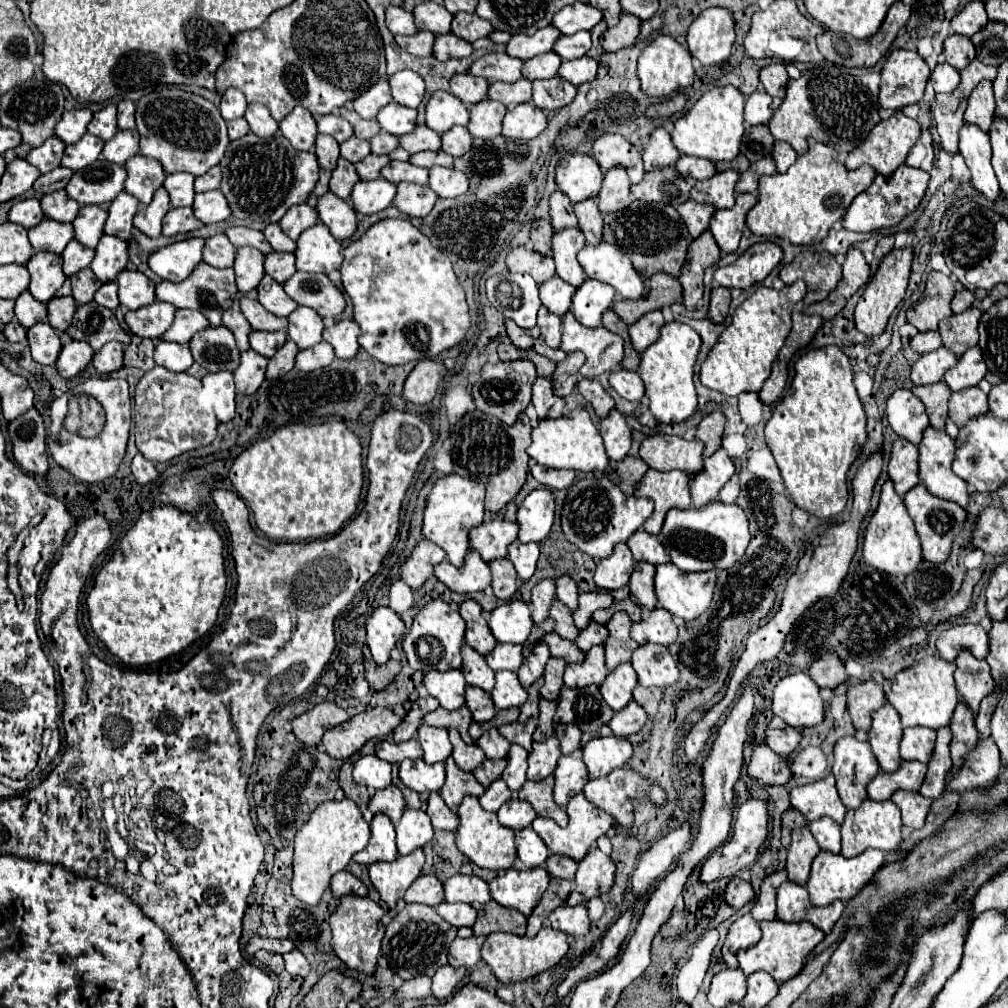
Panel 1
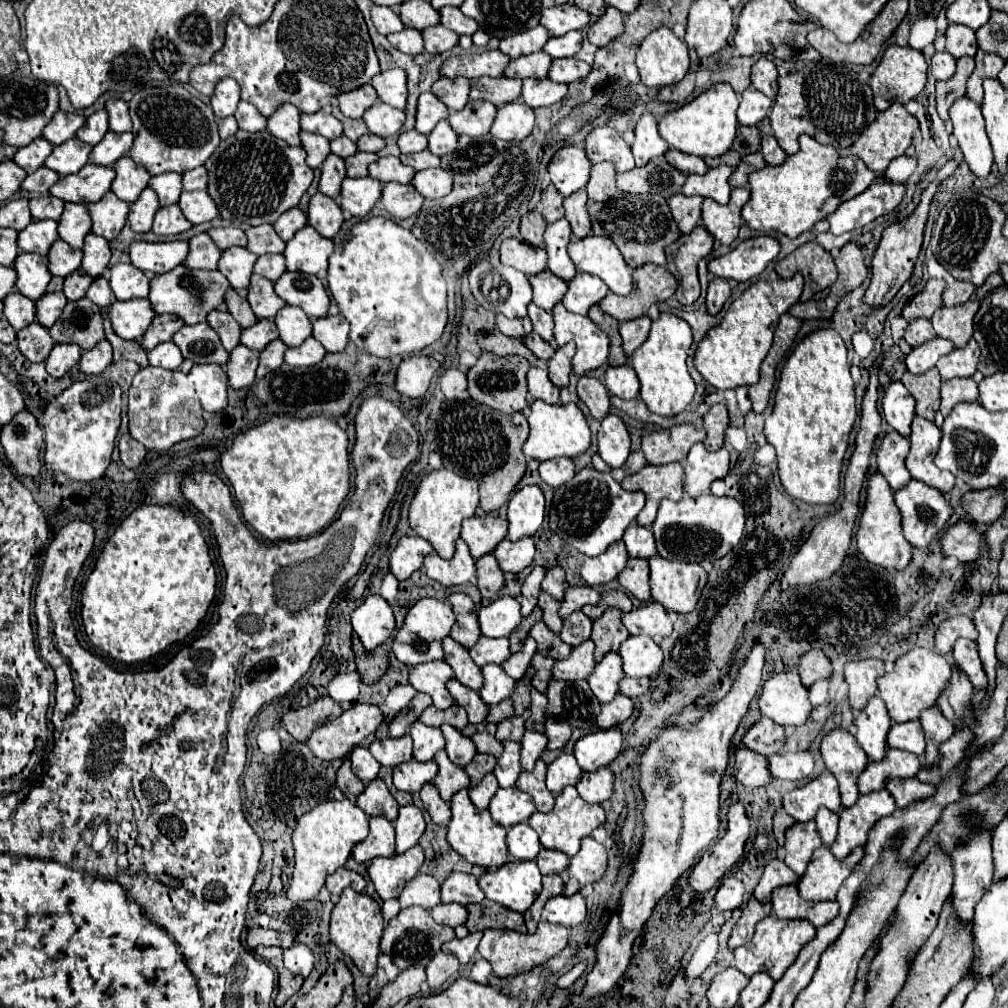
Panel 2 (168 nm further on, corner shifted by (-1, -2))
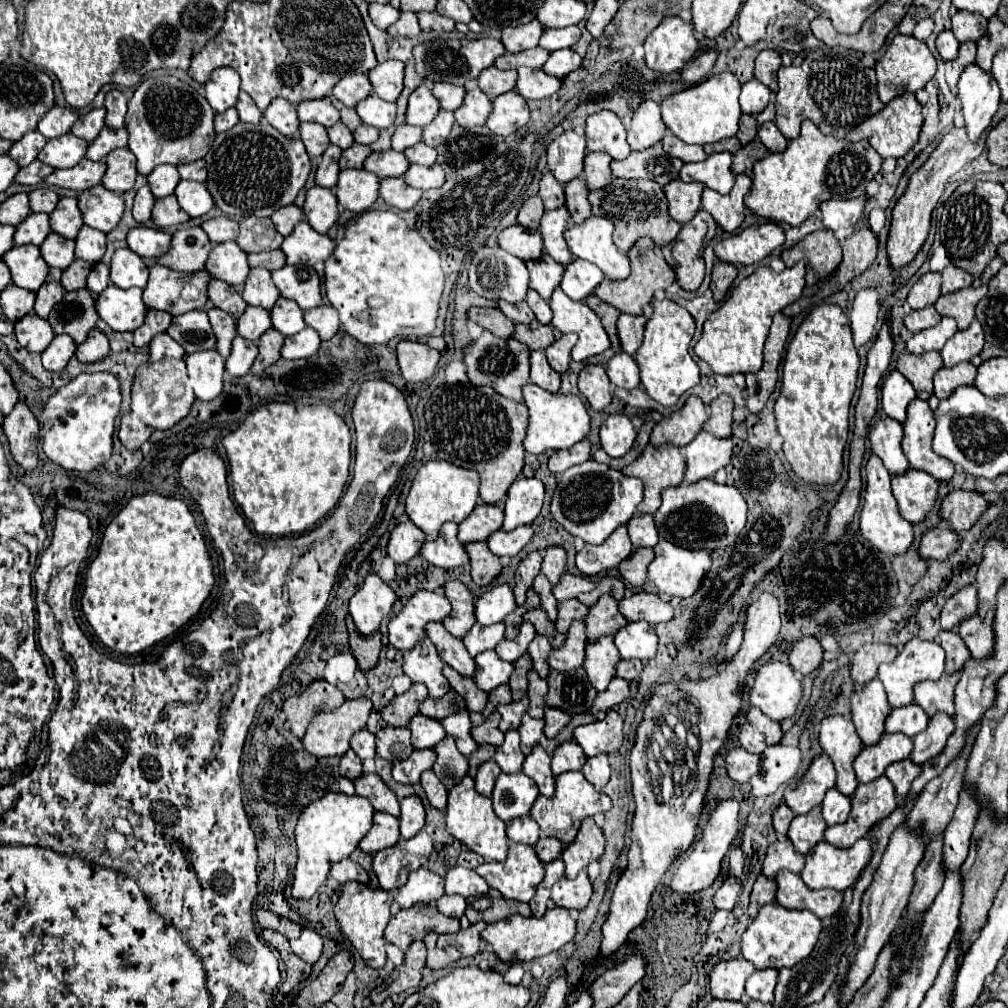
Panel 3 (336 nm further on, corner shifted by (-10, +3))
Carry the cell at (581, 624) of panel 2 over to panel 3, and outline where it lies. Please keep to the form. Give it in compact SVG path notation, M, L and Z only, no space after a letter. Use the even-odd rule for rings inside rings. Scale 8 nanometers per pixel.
M568 599L558 603L558 621L554 625L560 633L566 633L574 619L584 621L586 615L588 615L588 607L584 603L580 603L578 599Z

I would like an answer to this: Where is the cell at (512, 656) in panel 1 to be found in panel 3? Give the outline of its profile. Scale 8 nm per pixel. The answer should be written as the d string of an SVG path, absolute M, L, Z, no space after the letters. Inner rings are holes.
M476 623L462 641L464 641L468 653L474 657L482 651L494 649L504 639L504 629L506 629L504 623L496 623L496 625L490 625L490 627Z

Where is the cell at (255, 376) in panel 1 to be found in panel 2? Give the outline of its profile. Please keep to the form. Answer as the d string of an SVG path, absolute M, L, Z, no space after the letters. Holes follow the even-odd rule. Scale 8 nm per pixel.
M243 344L235 346L229 354L227 362L227 378L229 386L233 388L247 388L255 380L255 370L257 370L257 358L259 354L245 348Z

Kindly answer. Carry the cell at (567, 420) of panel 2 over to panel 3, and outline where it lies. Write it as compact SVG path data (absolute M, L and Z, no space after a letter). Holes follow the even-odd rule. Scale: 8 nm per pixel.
M534 383L524 385L524 401L530 411L528 435L524 441L524 449L528 453L550 453L558 449L570 449L574 443L586 439L590 433L590 415L578 395L564 393L548 393Z

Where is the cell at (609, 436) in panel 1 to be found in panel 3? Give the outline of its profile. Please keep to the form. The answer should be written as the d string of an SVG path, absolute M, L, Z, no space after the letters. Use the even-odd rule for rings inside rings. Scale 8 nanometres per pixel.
M624 413L610 415L600 427L600 441L602 449L610 457L624 457L636 441L636 431L628 415Z

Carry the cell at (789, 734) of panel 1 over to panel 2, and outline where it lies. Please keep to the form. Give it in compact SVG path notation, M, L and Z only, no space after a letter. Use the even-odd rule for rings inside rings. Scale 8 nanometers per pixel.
M761 716L743 736L743 744L763 756L769 756L773 752L779 752L785 744L785 732L781 726L773 724L773 720Z

